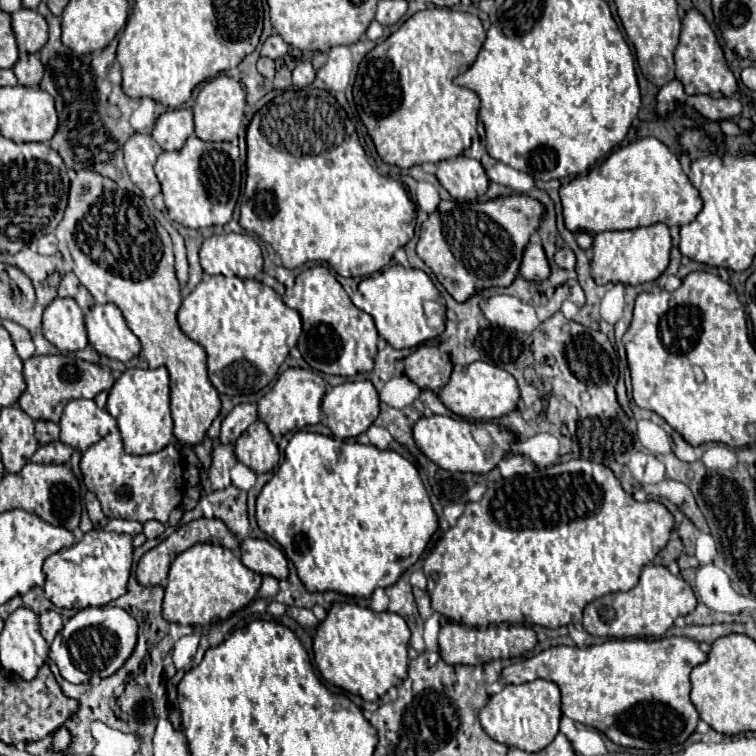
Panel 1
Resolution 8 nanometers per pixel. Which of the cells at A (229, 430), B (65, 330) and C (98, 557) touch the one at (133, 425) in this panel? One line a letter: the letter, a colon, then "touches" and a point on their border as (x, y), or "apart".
A: apart
B: apart
C: apart

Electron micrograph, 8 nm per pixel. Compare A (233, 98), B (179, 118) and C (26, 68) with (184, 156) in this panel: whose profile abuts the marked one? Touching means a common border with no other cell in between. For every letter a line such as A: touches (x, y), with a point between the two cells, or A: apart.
A: touches (207, 141)
B: touches (181, 147)
C: apart

